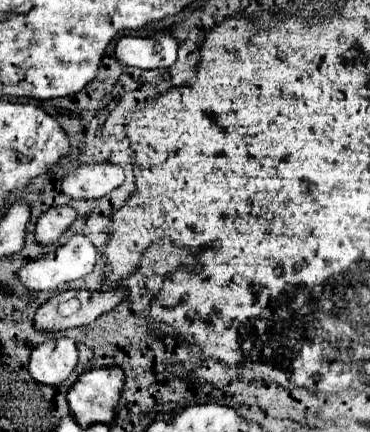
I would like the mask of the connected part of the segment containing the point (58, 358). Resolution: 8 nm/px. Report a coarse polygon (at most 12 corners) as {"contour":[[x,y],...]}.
{"contour":[[70,338],[46,340],[32,350],[28,372],[58,386],[76,368]]}

